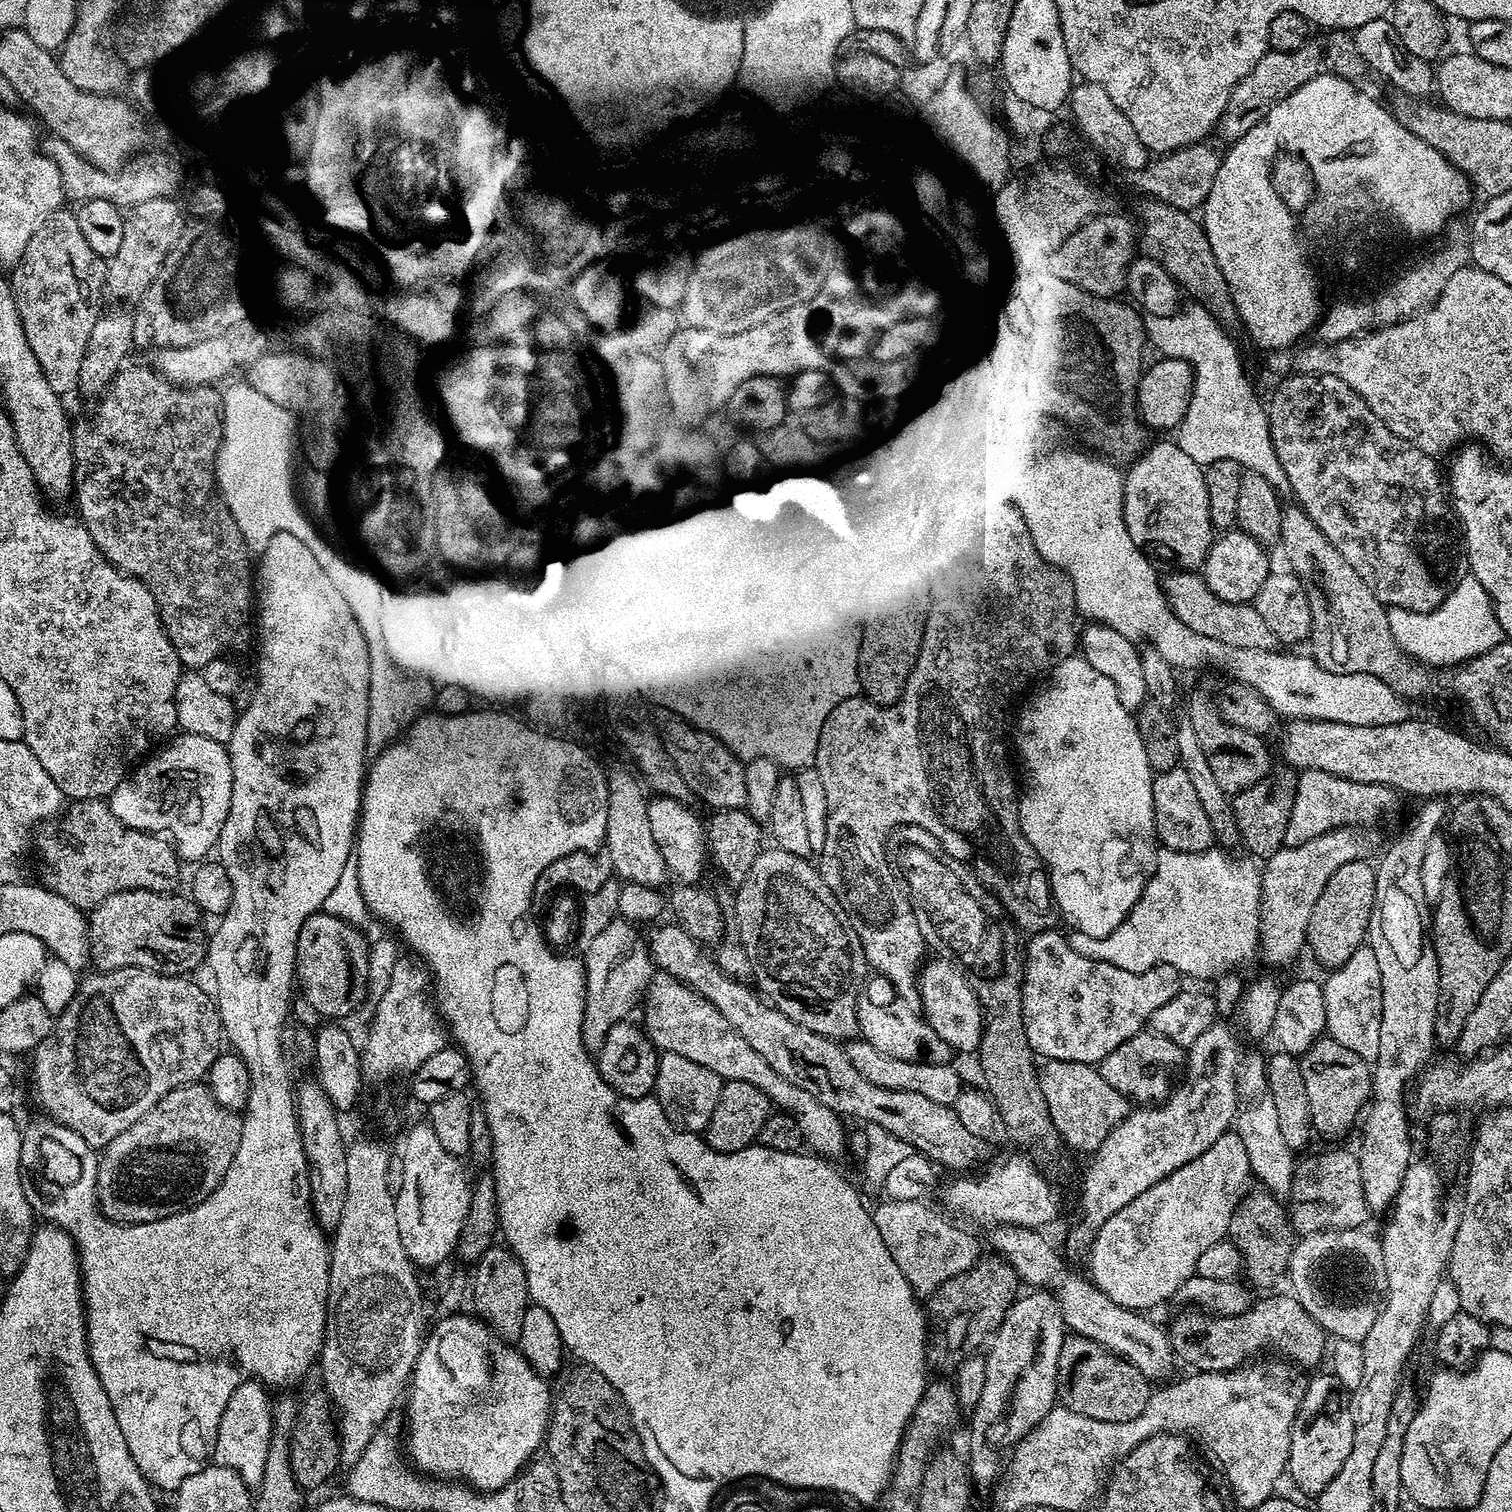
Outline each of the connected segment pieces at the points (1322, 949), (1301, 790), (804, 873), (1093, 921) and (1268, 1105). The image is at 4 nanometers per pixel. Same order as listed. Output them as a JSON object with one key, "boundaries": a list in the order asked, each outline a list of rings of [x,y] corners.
{"boundaries":[[[[1355,860],[1346,862],[1346,866],[1338,866],[1338,870],[1331,875],[1330,880],[1322,889],[1318,902],[1314,904],[1313,913],[1310,914],[1306,948],[1312,951],[1312,956],[1320,964],[1325,964],[1325,969],[1331,970],[1342,966],[1354,950],[1358,950],[1368,939],[1368,923],[1372,907],[1376,901],[1376,869],[1368,860]]],[[[1322,770],[1301,771],[1299,778],[1294,810],[1290,810],[1290,822],[1286,826],[1284,843],[1287,846],[1302,846],[1302,842],[1310,842],[1312,838],[1333,832],[1336,828],[1365,826],[1383,812],[1390,811],[1398,799],[1395,788],[1387,788],[1384,784],[1350,782]]],[[[768,850],[763,851],[760,856],[753,861],[748,877],[739,887],[740,893],[737,891],[734,896],[736,924],[740,927],[738,942],[744,947],[744,953],[748,955],[748,960],[752,963],[752,976],[757,984],[755,984],[755,987],[771,1001],[779,1012],[786,1014],[786,1018],[790,1018],[794,1022],[806,1026],[806,1030],[817,1032],[819,1036],[827,1036],[828,1039],[837,1042],[847,1042],[853,1039],[860,1031],[860,1023],[858,1022],[858,1002],[860,1001],[860,993],[864,991],[865,983],[870,976],[868,959],[862,950],[862,942],[858,938],[854,926],[849,922],[848,915],[842,910],[838,898],[834,898],[830,886],[826,886],[824,877],[820,875],[819,871],[817,871],[813,865],[811,868],[808,864],[810,863],[807,859],[794,857],[792,854],[779,850],[772,850],[772,852],[768,852]]],[[[1073,658],[1062,662],[1051,673],[1052,681],[1048,684],[1048,689],[1025,710],[1020,716],[1020,721],[1014,724],[1014,748],[1020,751],[1020,760],[1024,763],[1024,772],[1028,777],[1023,777],[1022,795],[1020,796],[1020,825],[1022,826],[1022,834],[1026,834],[1026,842],[1030,842],[1034,846],[1034,850],[1044,859],[1044,867],[1048,869],[1048,874],[1052,882],[1052,899],[1058,912],[1061,912],[1068,920],[1073,920],[1075,931],[1086,934],[1091,940],[1100,940],[1103,936],[1114,934],[1114,930],[1118,930],[1118,926],[1122,926],[1125,918],[1131,914],[1132,907],[1139,902],[1140,896],[1144,893],[1144,887],[1148,885],[1148,877],[1152,874],[1152,869],[1156,863],[1156,853],[1158,851],[1158,841],[1156,839],[1156,823],[1154,822],[1154,790],[1152,789],[1152,781],[1154,773],[1150,762],[1146,758],[1146,746],[1142,746],[1142,738],[1140,731],[1136,725],[1136,717],[1133,713],[1126,710],[1126,706],[1122,706],[1122,702],[1118,698],[1118,690],[1114,690],[1114,682],[1110,682],[1110,678],[1106,678],[1106,674],[1098,674],[1098,670],[1094,670],[1094,666],[1090,666],[1090,662],[1083,658]]],[[[1245,1055],[1240,1061],[1240,1073],[1236,1075],[1238,1102],[1234,1130],[1246,1146],[1246,1158],[1251,1175],[1261,1180],[1263,1187],[1277,1198],[1288,1198],[1292,1195],[1292,1183],[1296,1173],[1297,1157],[1286,1141],[1282,1139],[1278,1127],[1278,1113],[1274,1107],[1274,1094],[1270,1094],[1270,1082],[1266,1071],[1266,1060],[1262,1055]]]]}

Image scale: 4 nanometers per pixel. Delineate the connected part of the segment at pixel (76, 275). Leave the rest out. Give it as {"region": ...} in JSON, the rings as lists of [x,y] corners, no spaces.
{"region":[[[61,208],[50,213],[35,228],[24,257],[13,265],[11,271],[12,297],[15,298],[27,345],[38,360],[49,388],[59,396],[66,396],[77,389],[82,354],[96,321],[96,312],[88,302],[91,290],[102,284],[94,263],[94,257],[78,229],[75,213]]]}

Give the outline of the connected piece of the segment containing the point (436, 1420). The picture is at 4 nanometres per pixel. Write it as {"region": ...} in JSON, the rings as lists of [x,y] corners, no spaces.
{"region":[[[457,1314],[444,1319],[437,1319],[435,1321],[436,1326],[433,1330],[431,1327],[431,1330],[425,1335],[423,1344],[420,1346],[416,1365],[406,1385],[406,1400],[408,1396],[408,1424],[406,1420],[408,1452],[406,1448],[406,1456],[409,1461],[412,1459],[421,1468],[419,1470],[421,1473],[431,1474],[436,1478],[461,1480],[465,1485],[471,1486],[473,1489],[482,1493],[490,1493],[507,1487],[512,1481],[515,1481],[525,1465],[537,1455],[536,1447],[539,1444],[541,1447],[545,1443],[554,1392],[553,1389],[548,1389],[549,1381],[532,1368],[530,1362],[520,1352],[519,1347],[513,1346],[511,1343],[500,1340],[493,1335],[492,1329],[488,1327],[487,1323],[475,1315],[464,1315]]]}

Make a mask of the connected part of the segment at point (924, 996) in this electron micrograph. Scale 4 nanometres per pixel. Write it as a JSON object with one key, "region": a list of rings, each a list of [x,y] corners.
{"region":[[[948,958],[925,963],[918,981],[922,1015],[928,1025],[952,1047],[953,1053],[975,1053],[984,1037],[984,1007],[978,1002],[967,976]]]}

